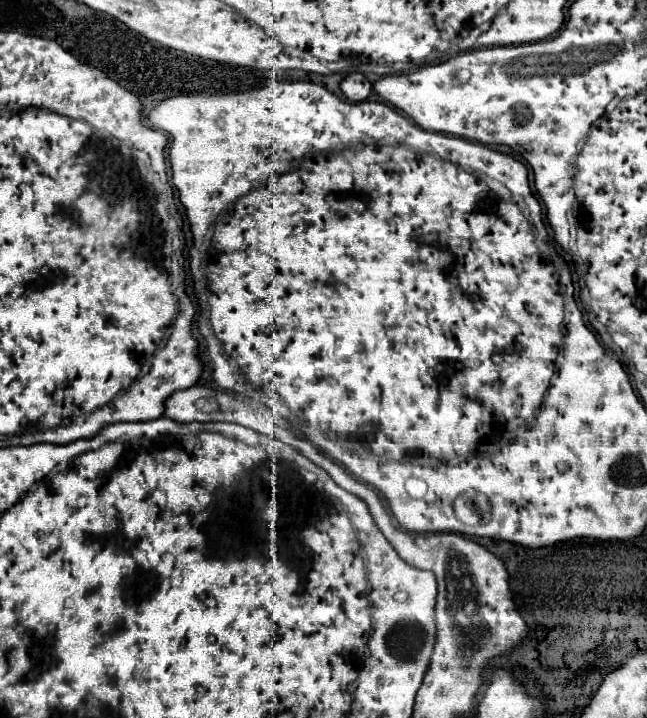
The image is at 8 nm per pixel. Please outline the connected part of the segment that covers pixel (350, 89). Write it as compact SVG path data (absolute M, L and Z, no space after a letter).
M350 73L344 81L342 81L342 93L350 99L350 101L364 101L370 91L372 91L372 85L370 81L364 77L364 73Z

